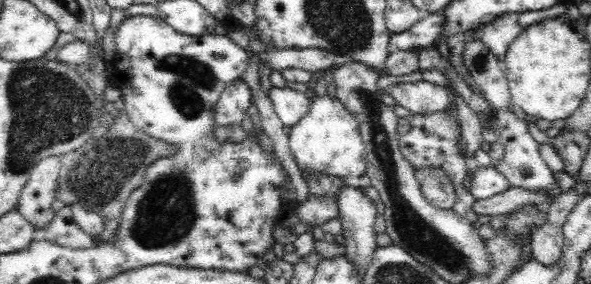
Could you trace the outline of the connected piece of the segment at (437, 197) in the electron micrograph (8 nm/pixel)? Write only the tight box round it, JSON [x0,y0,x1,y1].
[414,166,456,209]

